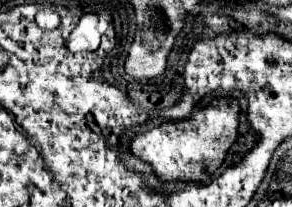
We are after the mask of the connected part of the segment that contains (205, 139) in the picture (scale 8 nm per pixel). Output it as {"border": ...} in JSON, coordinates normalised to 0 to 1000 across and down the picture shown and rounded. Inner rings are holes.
{"border":[[[736,483],[723,512],[661,541],[627,589],[565,589],[449,676],[442,725],[483,773],[524,792],[558,870],[709,870],[771,773],[777,725],[812,667],[812,493]]]}

